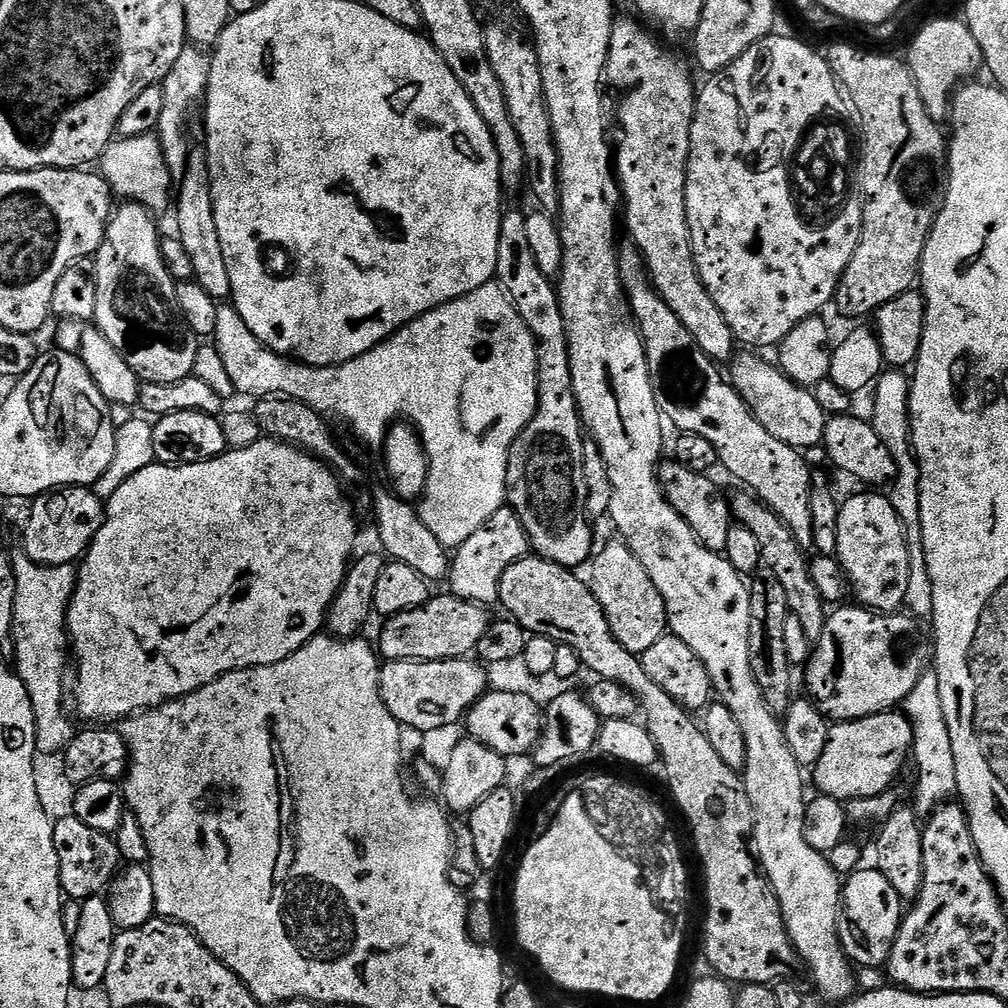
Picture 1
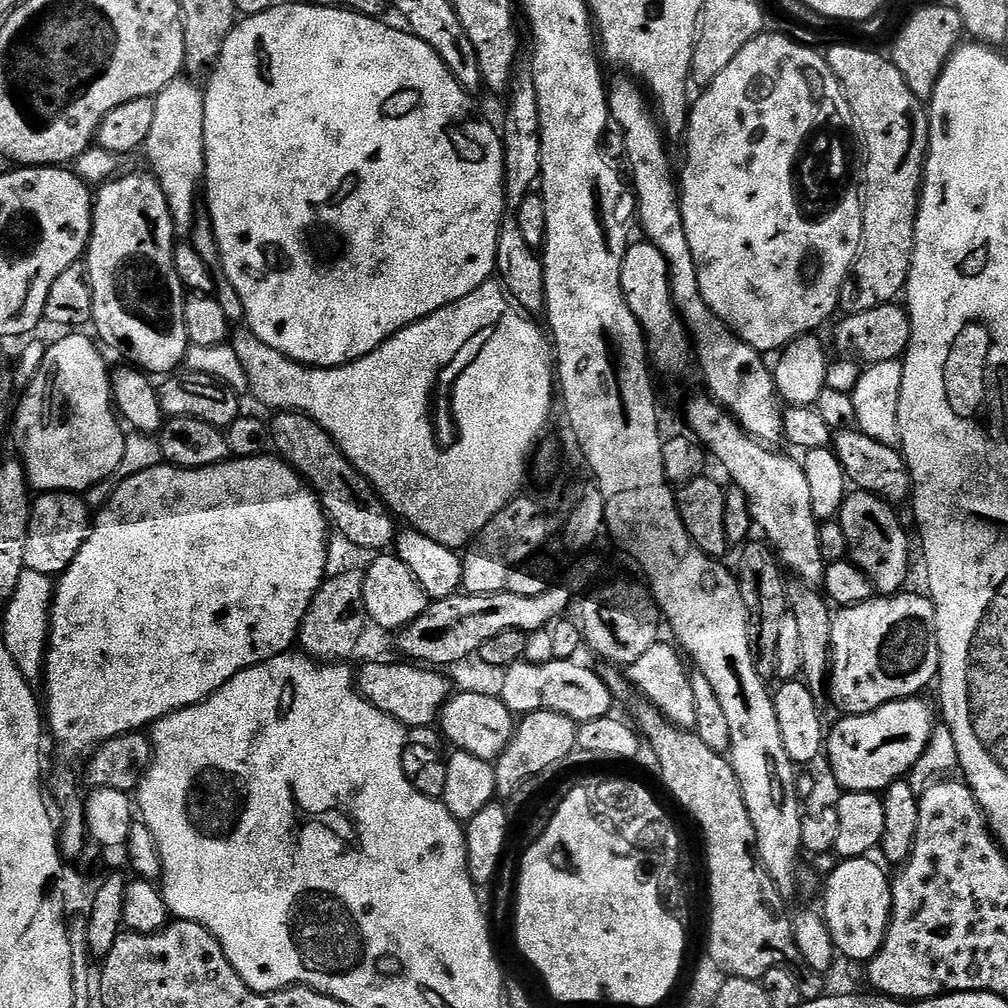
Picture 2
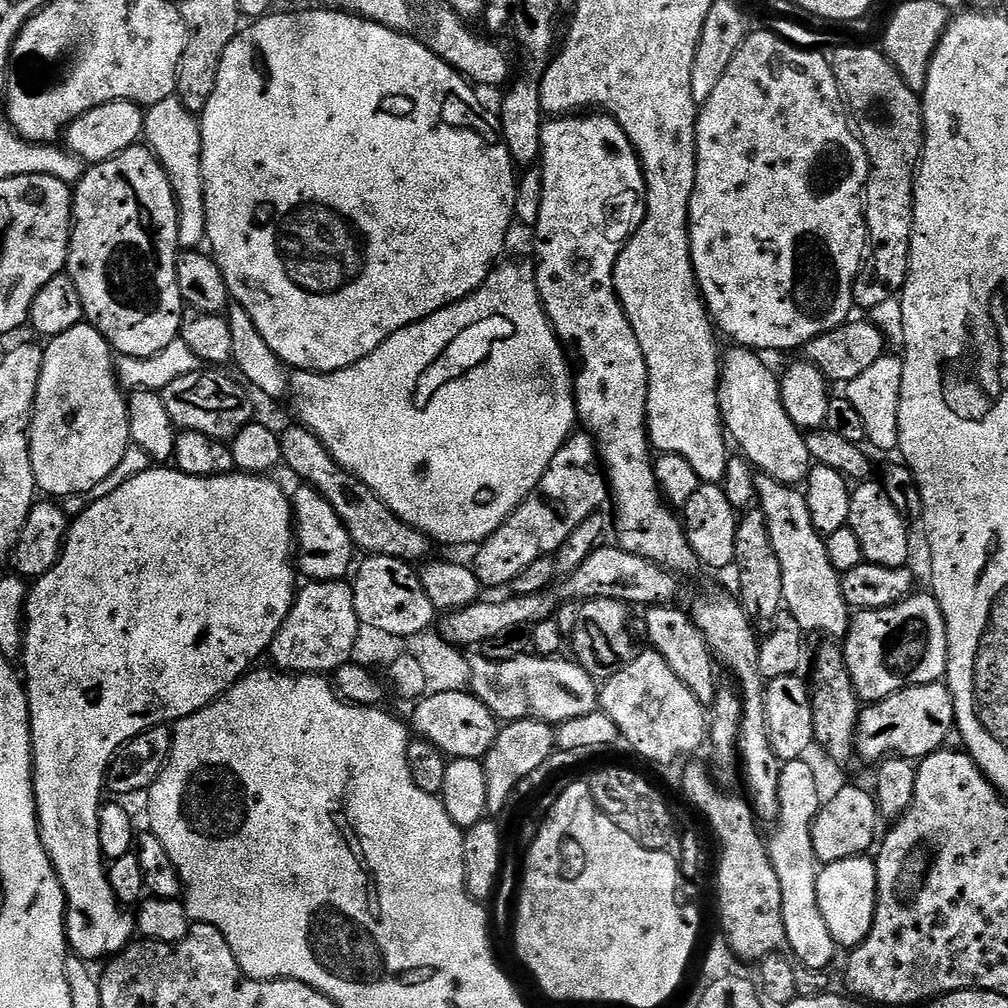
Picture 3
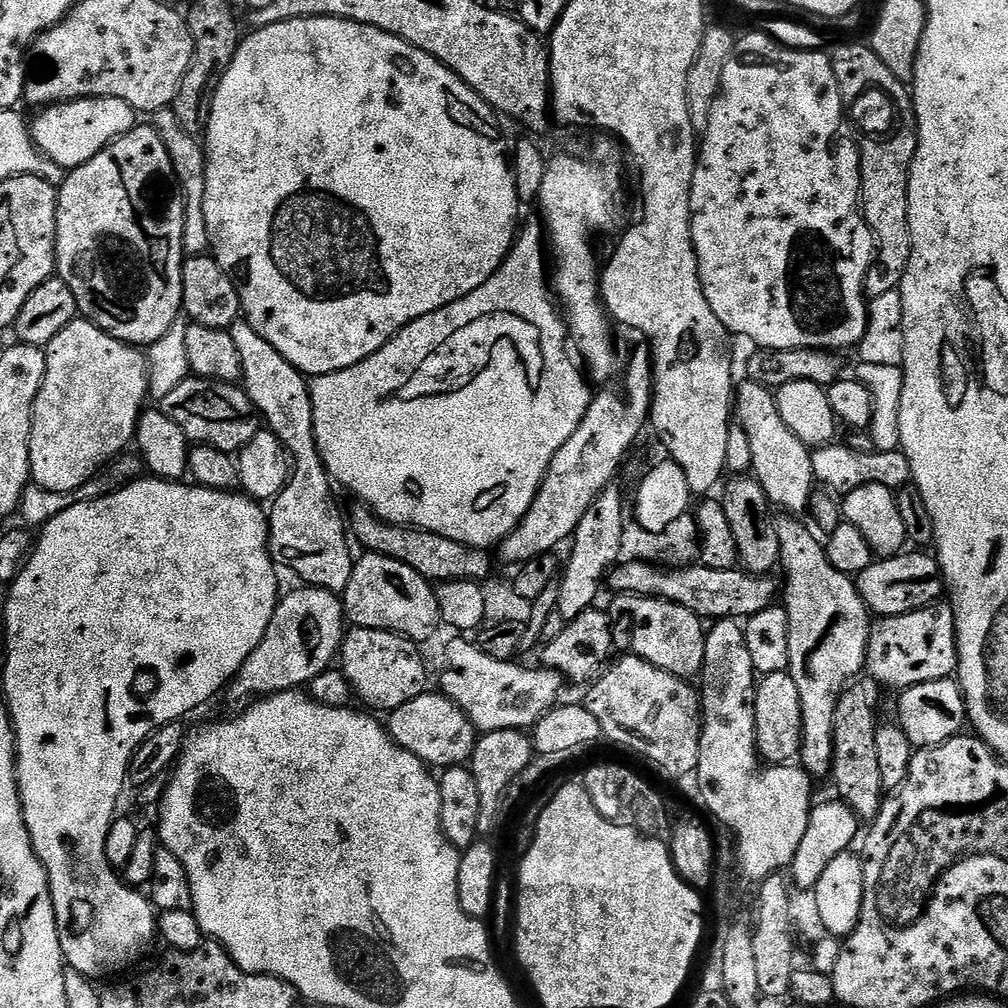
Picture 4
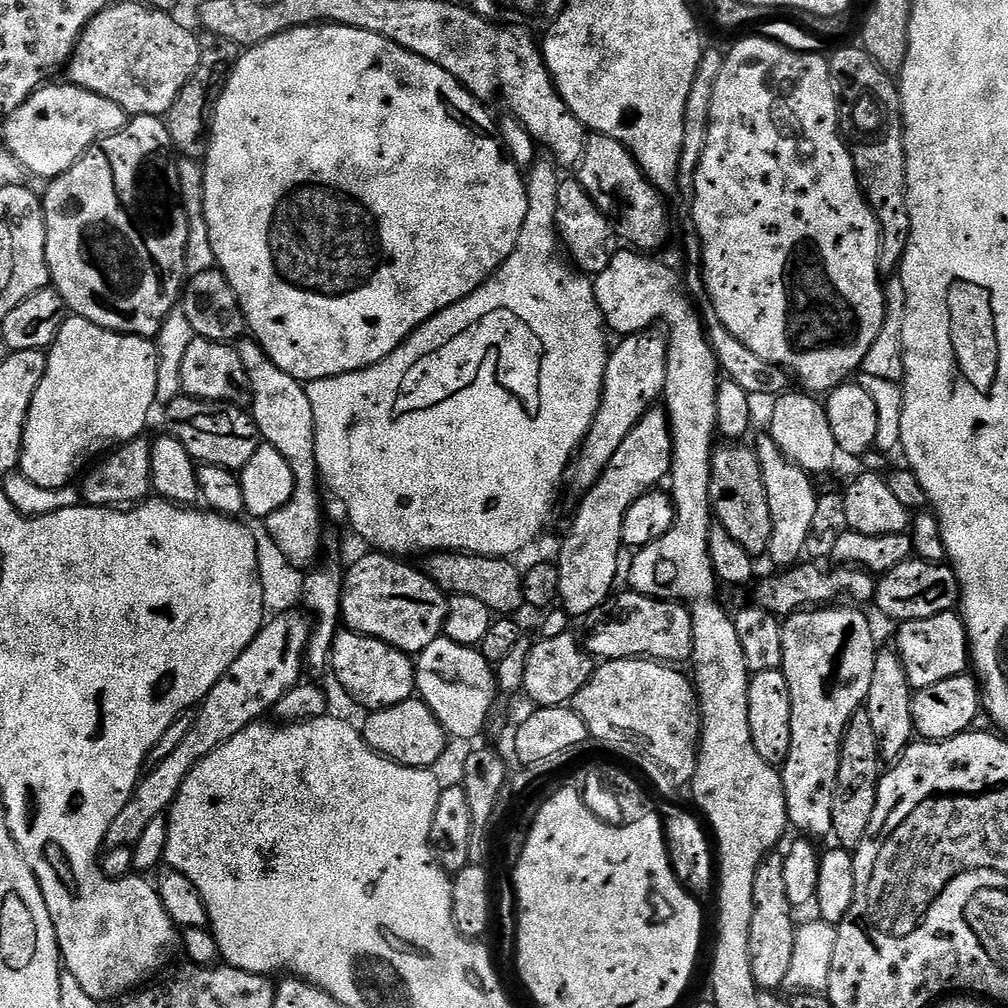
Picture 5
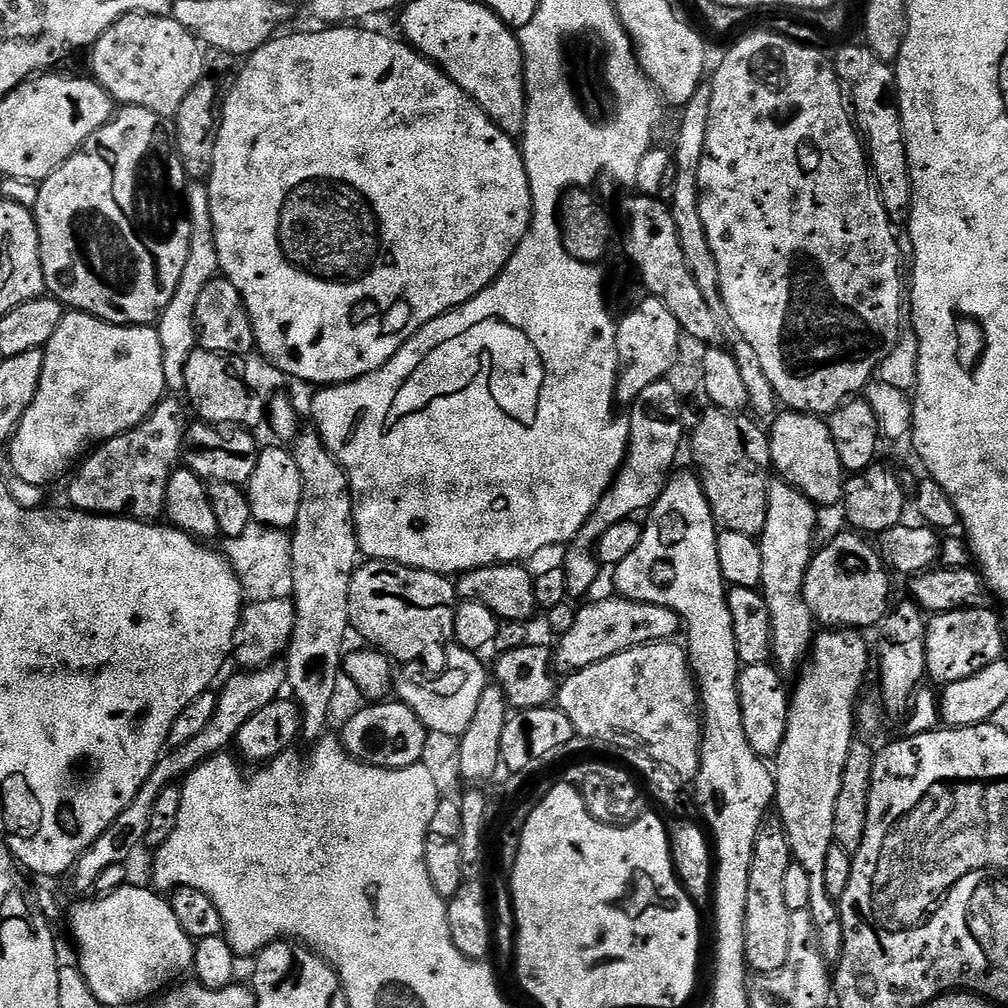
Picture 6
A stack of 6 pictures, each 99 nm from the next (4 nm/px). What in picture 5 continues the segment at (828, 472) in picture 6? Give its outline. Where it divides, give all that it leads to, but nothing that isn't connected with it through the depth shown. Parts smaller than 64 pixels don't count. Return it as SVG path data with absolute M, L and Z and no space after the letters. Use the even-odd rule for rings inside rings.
M788 390L783 395L775 397L776 405L772 408L772 440L782 450L785 457L800 469L809 474L828 472L837 467L838 449L835 436L831 432L830 418L825 405L815 395L807 391ZM816 400L819 400L816 401Z

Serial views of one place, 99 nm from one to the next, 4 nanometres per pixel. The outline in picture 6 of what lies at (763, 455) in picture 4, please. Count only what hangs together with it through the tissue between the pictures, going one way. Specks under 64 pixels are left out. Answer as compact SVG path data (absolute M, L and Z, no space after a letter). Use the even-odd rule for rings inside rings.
M776 478L769 483L766 526L758 537L762 550L760 588L770 610L772 660L784 674L795 673L805 663L814 639L814 621L804 601L802 586L814 555L817 511L817 505L785 480Z

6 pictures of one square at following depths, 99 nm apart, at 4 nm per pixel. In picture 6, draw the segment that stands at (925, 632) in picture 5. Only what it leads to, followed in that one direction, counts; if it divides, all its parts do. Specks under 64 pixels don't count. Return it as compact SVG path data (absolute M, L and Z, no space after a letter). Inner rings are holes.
M975 608L974 610L958 609L956 612L941 612L933 615L928 620L928 633L926 634L926 676L933 685L943 686L962 682L962 678L970 678L978 674L986 666L990 666L995 660L1001 659L1004 653L1004 630L1000 626L1000 620L995 616L992 608Z

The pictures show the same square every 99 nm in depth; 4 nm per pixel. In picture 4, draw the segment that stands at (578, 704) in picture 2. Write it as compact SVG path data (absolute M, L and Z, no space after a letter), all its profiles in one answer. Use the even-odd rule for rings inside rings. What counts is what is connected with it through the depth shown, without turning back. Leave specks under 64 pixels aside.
M459 638L448 643L446 659L443 661L443 663L445 662L444 673L440 676L441 686L439 685L439 687L442 689L443 695L450 697L468 715L472 725L481 733L510 730L511 728L531 729L551 708L557 707L558 701L561 699L561 697L559 698L560 687L565 687L566 684L564 677L543 666L523 668L520 662L490 658L490 654L483 652L479 643L472 641L471 644L468 640L471 639Z

